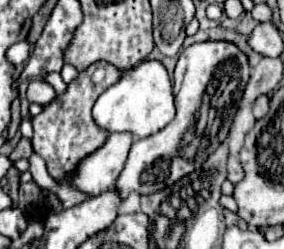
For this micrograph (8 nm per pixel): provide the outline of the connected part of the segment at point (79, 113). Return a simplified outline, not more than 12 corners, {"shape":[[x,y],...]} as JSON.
{"shape":[[93,62],[33,116],[33,150],[57,182],[105,144],[99,94],[119,82]]}

